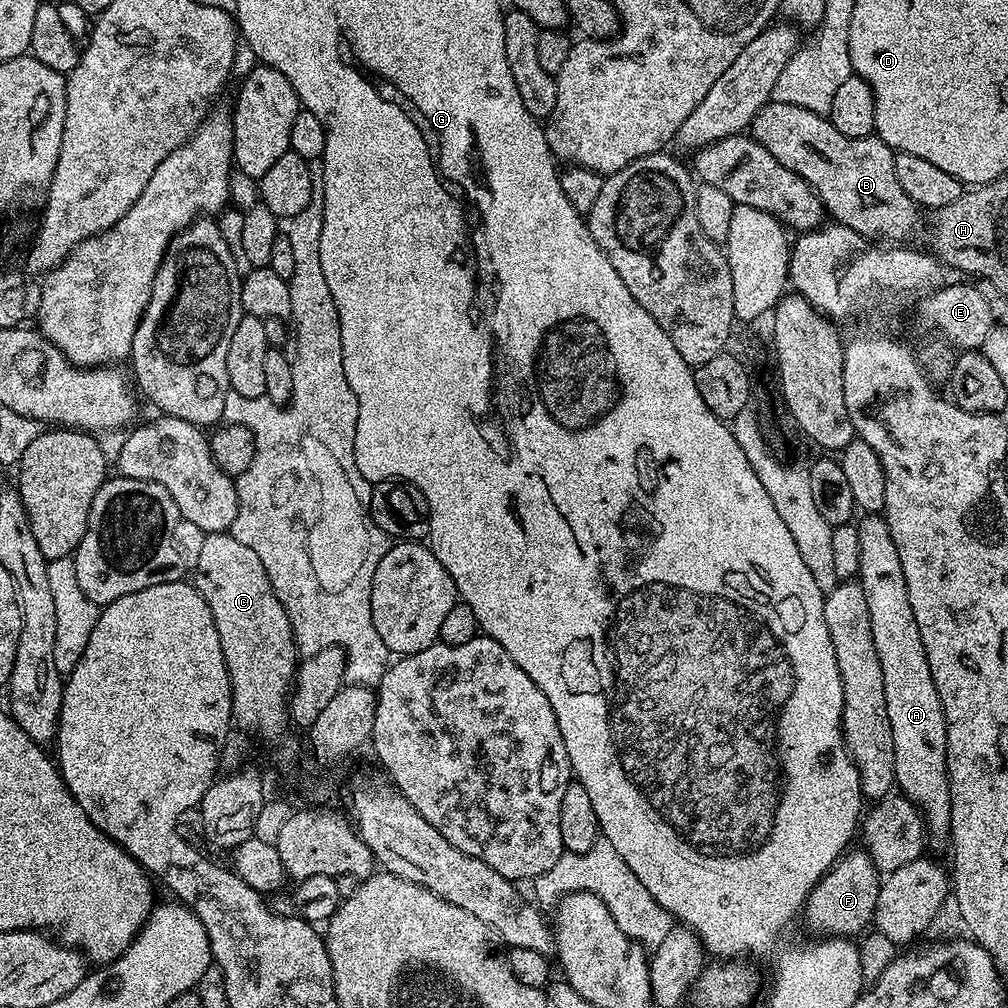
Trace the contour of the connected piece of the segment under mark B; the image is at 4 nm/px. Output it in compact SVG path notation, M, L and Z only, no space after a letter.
M771 101L752 119L750 135L757 140L786 170L797 172L818 194L824 203L827 215L833 221L858 234L862 234L870 242L904 242L916 228L921 213L916 203L902 190L894 175L894 158L896 153L880 137L873 134L866 138L846 138L839 130L834 130L832 121L827 115L812 113L802 106L782 104Z

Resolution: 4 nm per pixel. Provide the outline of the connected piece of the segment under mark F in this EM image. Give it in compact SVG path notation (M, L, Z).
M856 847L845 851L832 869L816 883L804 903L802 920L808 923L810 931L820 932L816 934L821 937L856 938L873 923L882 873L872 861L872 855L863 847Z

